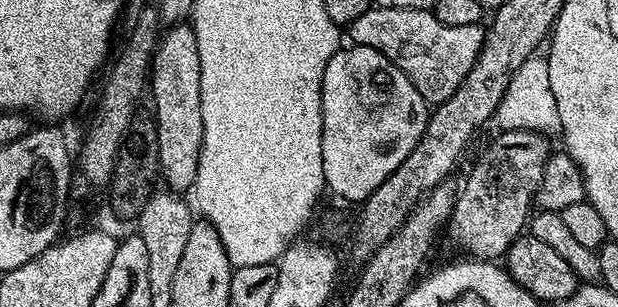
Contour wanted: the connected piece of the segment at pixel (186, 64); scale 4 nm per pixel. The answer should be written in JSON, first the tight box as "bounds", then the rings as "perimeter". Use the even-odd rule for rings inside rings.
{"bounds":[148,22,204,192],"perimeter":[[[189,22],[167,26],[161,32],[150,64],[148,95],[154,98],[152,118],[158,138],[161,182],[171,192],[189,192],[196,181],[204,141],[204,113],[200,113],[200,53],[196,33]]]}

